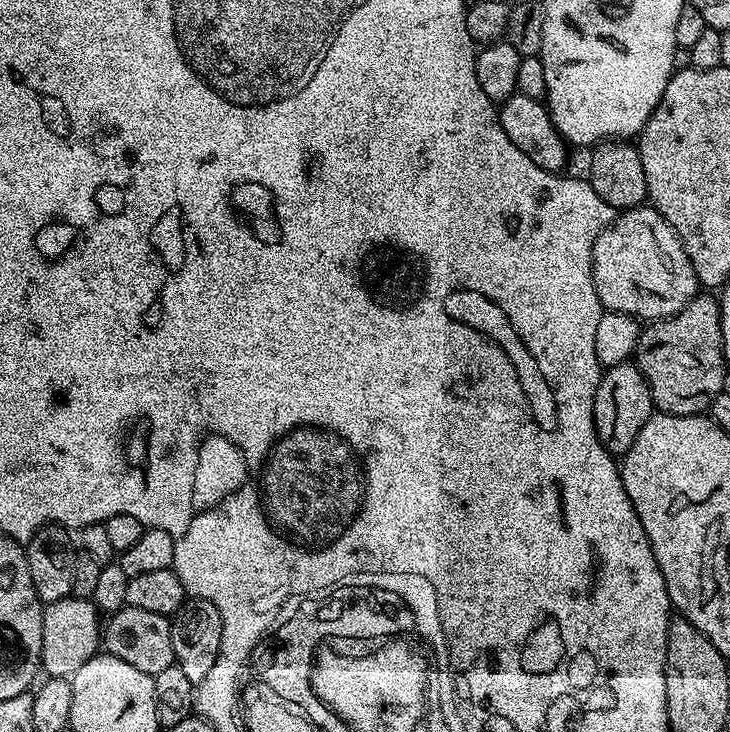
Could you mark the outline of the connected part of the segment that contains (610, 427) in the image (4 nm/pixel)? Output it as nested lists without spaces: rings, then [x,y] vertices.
[[[635,363],[619,364],[607,369],[600,377],[600,385],[594,394],[594,426],[596,436],[604,444],[604,449],[613,457],[623,457],[634,446],[638,430],[654,414],[650,386],[646,378],[636,369]]]

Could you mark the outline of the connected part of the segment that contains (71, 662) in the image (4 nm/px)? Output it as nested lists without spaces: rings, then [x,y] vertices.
[[[71,595],[44,608],[40,662],[48,676],[70,678],[88,659],[97,655],[101,644],[102,616],[91,599]]]

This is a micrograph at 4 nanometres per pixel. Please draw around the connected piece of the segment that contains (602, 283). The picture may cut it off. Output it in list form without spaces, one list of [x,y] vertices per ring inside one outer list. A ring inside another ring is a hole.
[[[651,206],[623,209],[612,225],[598,234],[592,251],[592,277],[601,309],[630,314],[641,322],[665,320],[668,316],[678,314],[678,310],[685,308],[702,288],[678,234],[670,222],[666,222],[666,218],[662,218],[662,214]]]

